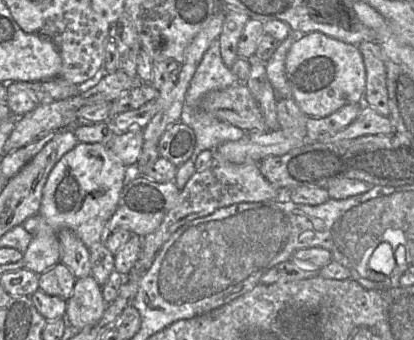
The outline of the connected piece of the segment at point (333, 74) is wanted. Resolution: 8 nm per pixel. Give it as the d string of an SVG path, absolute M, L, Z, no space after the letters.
M310 32L288 50L285 71L292 99L308 117L323 118L347 104L363 103L366 71L357 46Z

